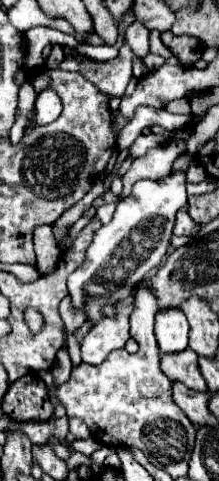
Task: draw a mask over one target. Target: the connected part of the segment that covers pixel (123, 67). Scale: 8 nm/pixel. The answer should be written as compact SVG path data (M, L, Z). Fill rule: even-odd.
M123 44L119 50L119 56L109 62L93 62L77 52L73 52L75 58L81 60L83 76L93 82L103 94L107 96L123 96L131 76L133 76L133 58L137 58L131 50L131 46Z

